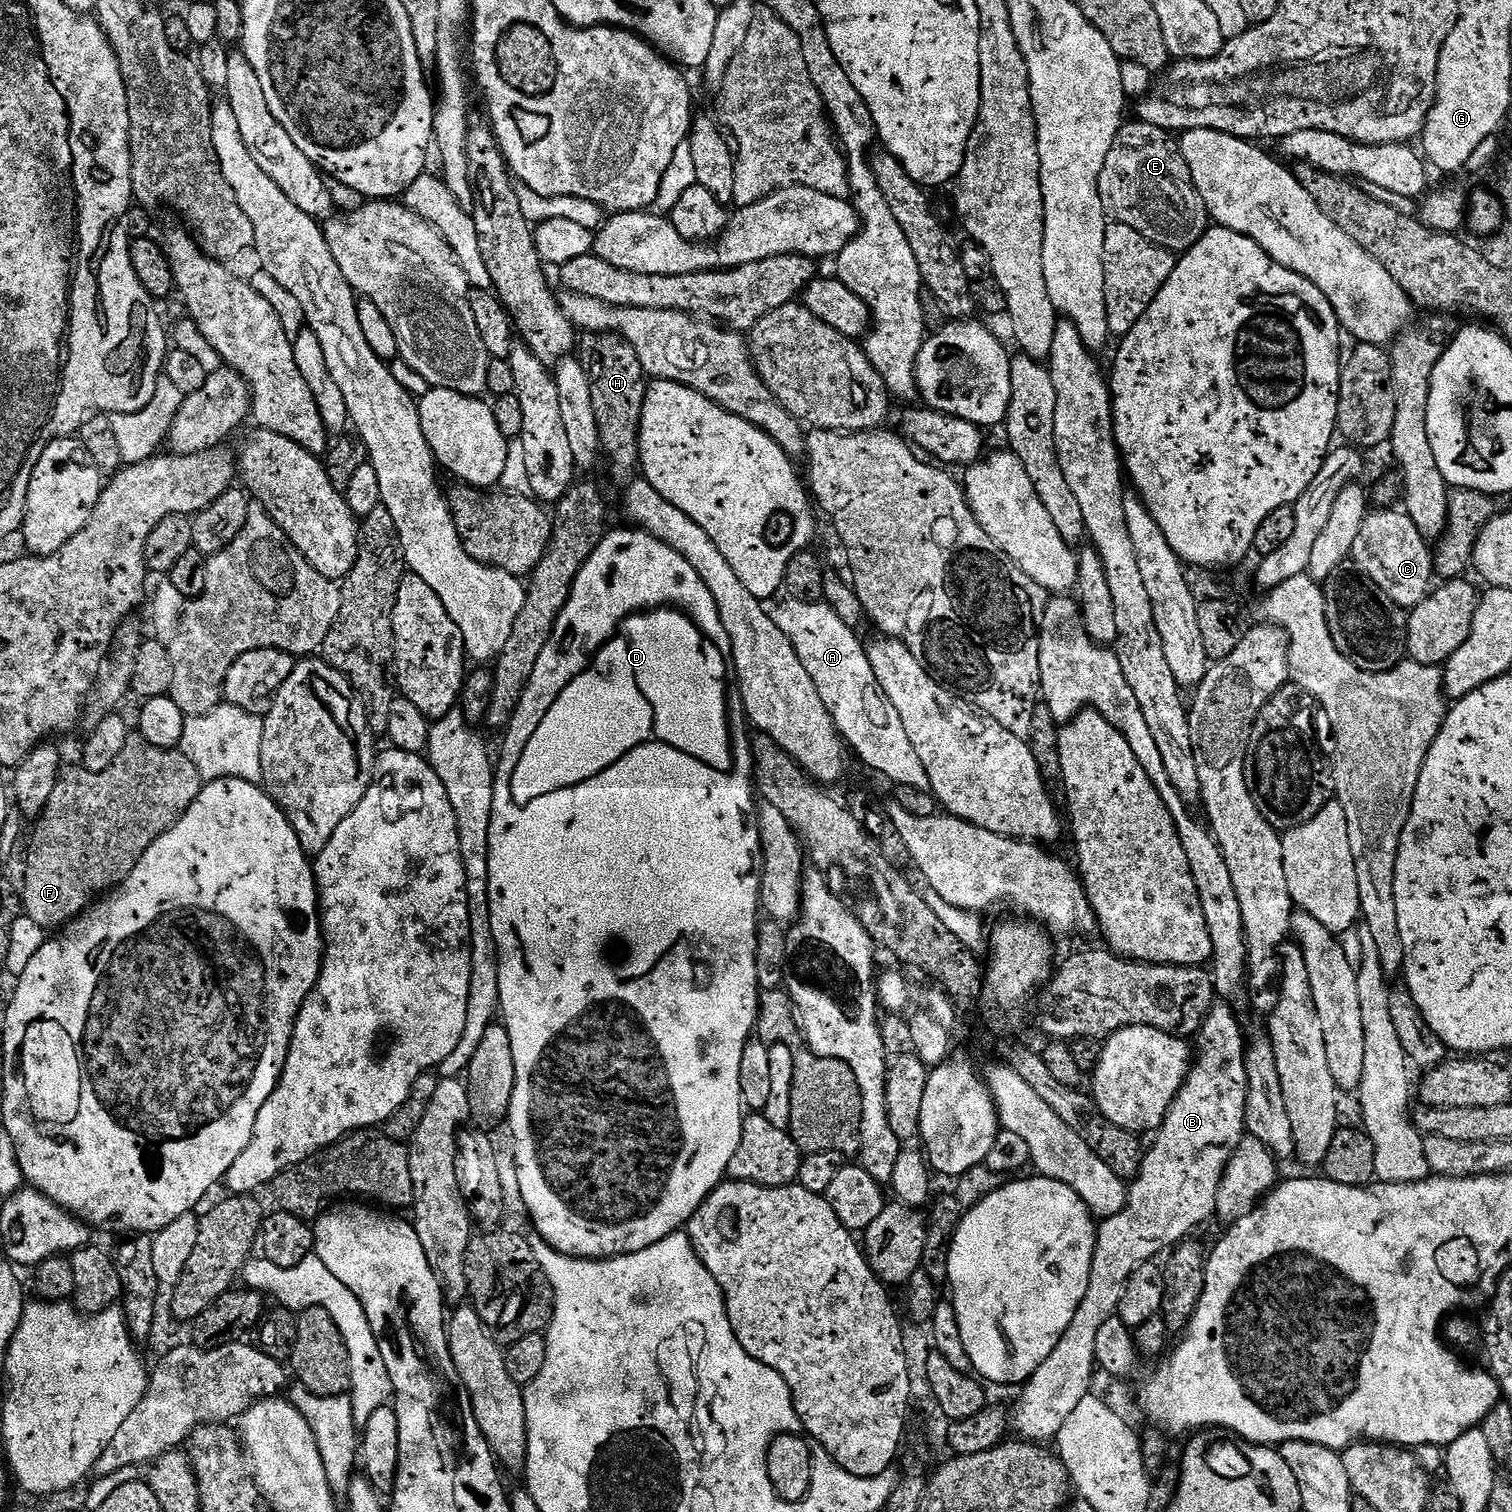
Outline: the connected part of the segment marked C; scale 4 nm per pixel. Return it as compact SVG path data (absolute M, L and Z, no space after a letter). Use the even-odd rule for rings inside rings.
M1388 510L1369 511L1354 542L1351 559L1369 578L1378 582L1398 606L1411 610L1421 604L1434 587L1434 552L1429 541L1418 534L1418 526L1414 526L1407 512L1384 511Z

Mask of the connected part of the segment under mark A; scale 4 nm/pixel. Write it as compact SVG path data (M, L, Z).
M784 598L774 608L772 617L778 630L782 630L782 634L790 638L794 650L798 650L798 658L802 658L802 666L806 666L806 674L814 678L814 686L818 686L818 694L828 707L836 731L844 737L847 747L855 755L856 752L860 755L866 767L893 780L893 785L931 789L926 766L922 766L914 746L910 746L910 738L902 727L902 718L898 718L898 710L890 706L890 698L886 698L878 686L865 645L860 645L857 633L823 602L811 604Z

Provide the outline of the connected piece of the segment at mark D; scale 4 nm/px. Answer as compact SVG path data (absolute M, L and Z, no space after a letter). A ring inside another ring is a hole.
M623 526L617 532L609 531L600 541L590 558L582 566L572 583L572 593L558 618L552 632L552 640L546 642L546 650L538 657L538 666L530 674L530 682L516 708L514 718L508 724L504 736L504 753L498 756L494 771L494 802L490 818L490 846L488 860L492 864L488 879L488 901L490 902L490 930L496 943L498 966L498 990L500 991L500 1010L504 1029L510 1034L514 1046L514 1066L516 1067L516 1085L514 1098L506 1128L512 1131L512 1152L516 1155L516 1184L520 1187L520 1196L540 1231L539 1239L567 1256L577 1256L579 1260L609 1260L612 1256L634 1254L662 1242L670 1234L681 1231L691 1220L704 1199L717 1188L728 1176L730 1158L742 1142L742 1126L746 1109L742 1090L738 1082L738 1070L742 1070L742 1050L746 1050L749 1040L753 1039L754 1029L760 1019L760 998L762 989L758 982L758 925L762 920L760 907L760 873L764 871L764 855L760 841L760 814L758 811L758 793L754 787L754 765L752 762L752 741L732 740L732 728L728 725L728 676L730 680L730 656L726 626L718 612L718 602L710 594L710 586L698 576L698 570L686 562L686 558L659 540L635 526Z

